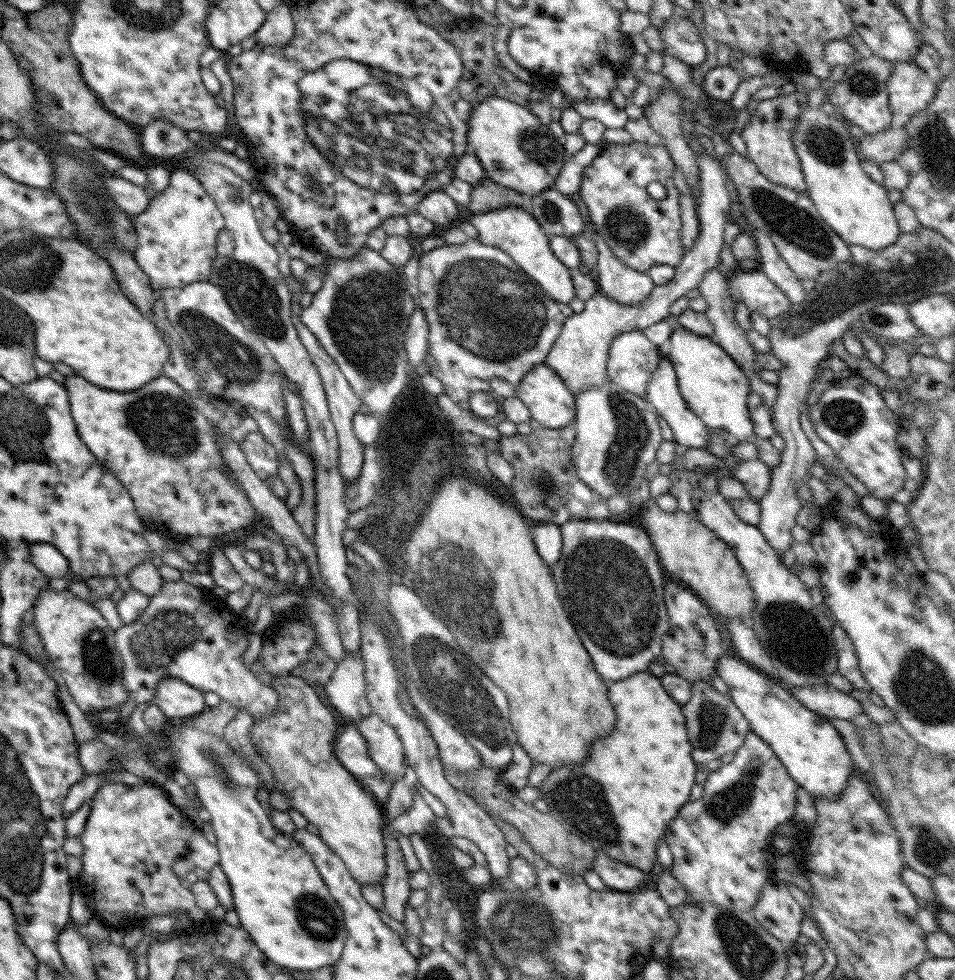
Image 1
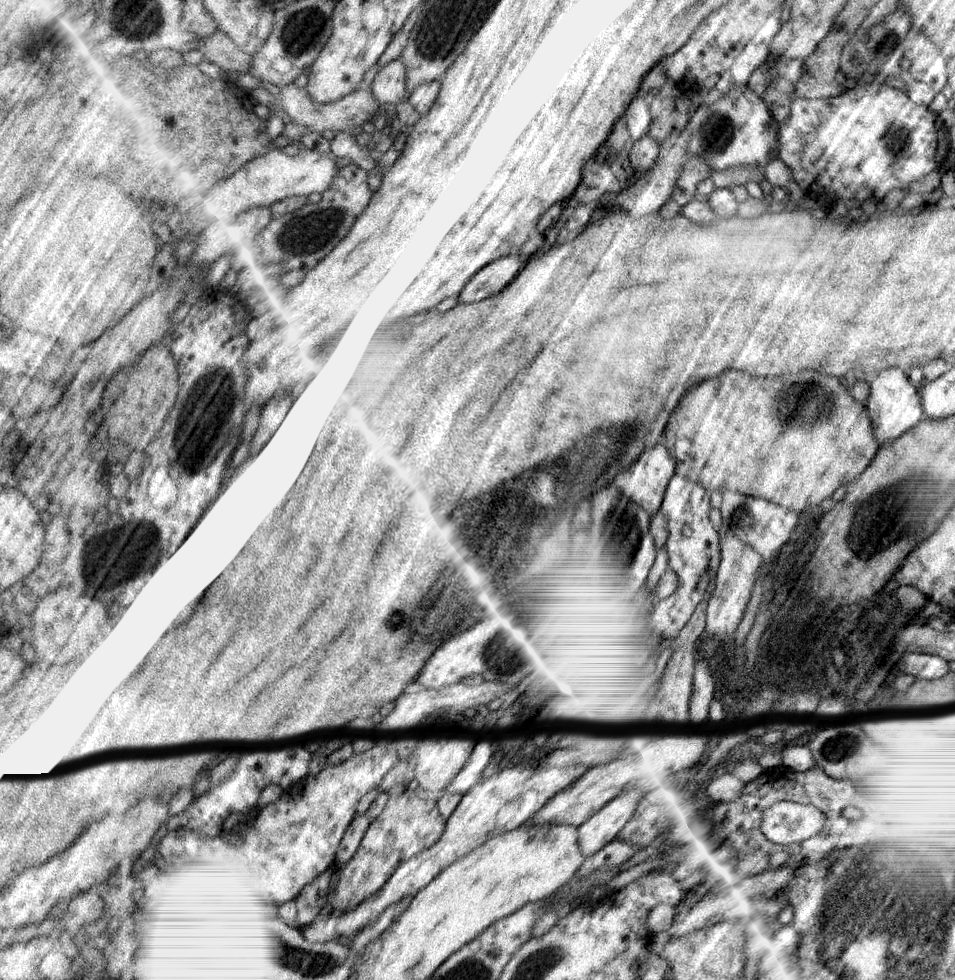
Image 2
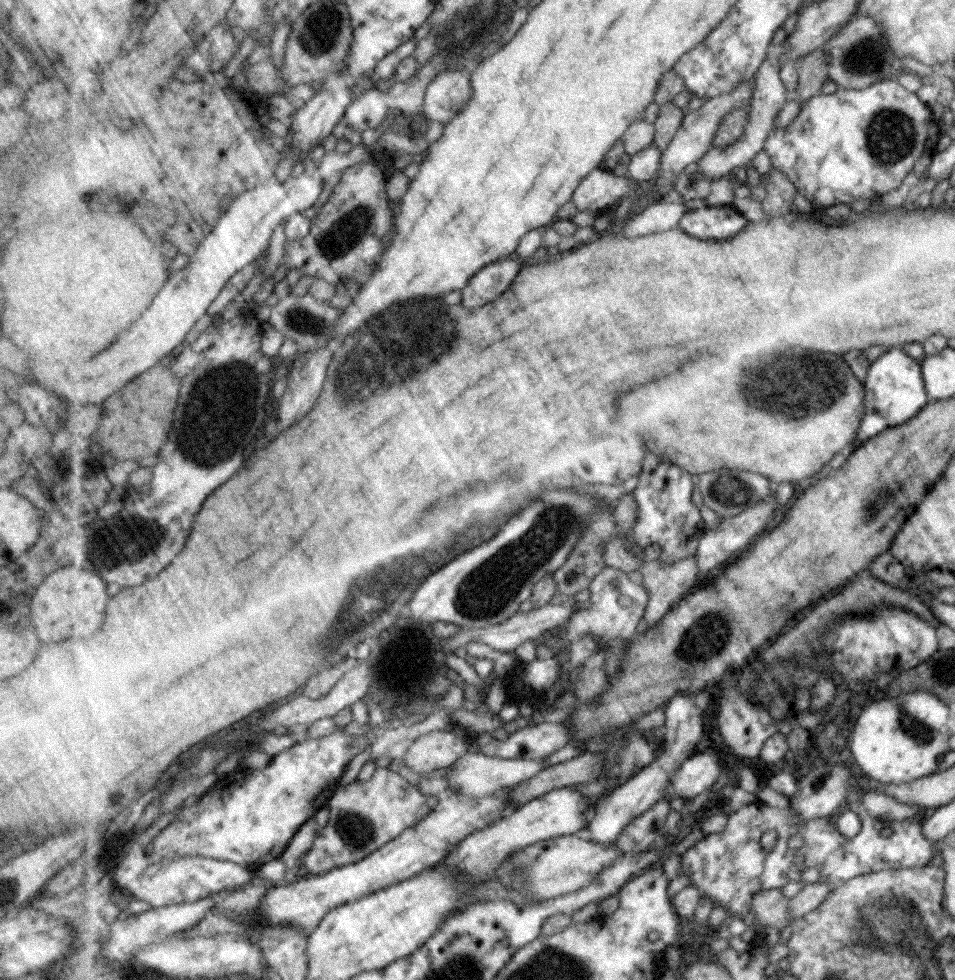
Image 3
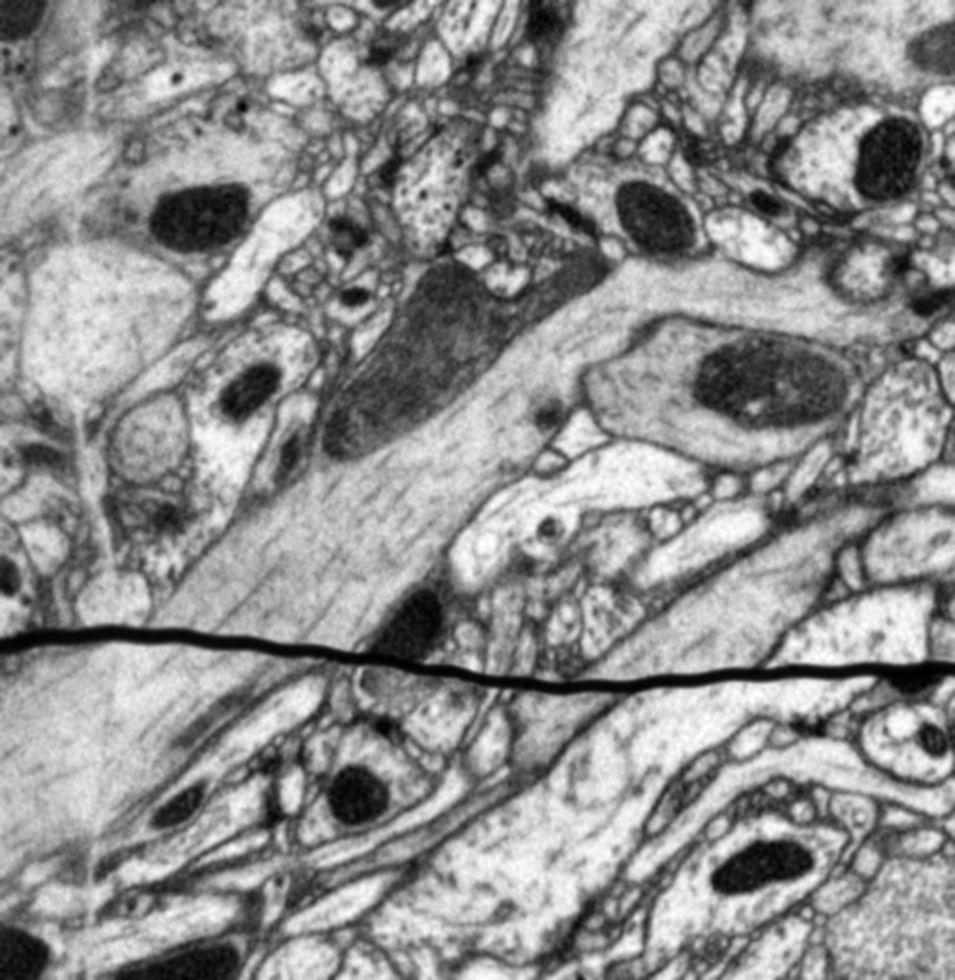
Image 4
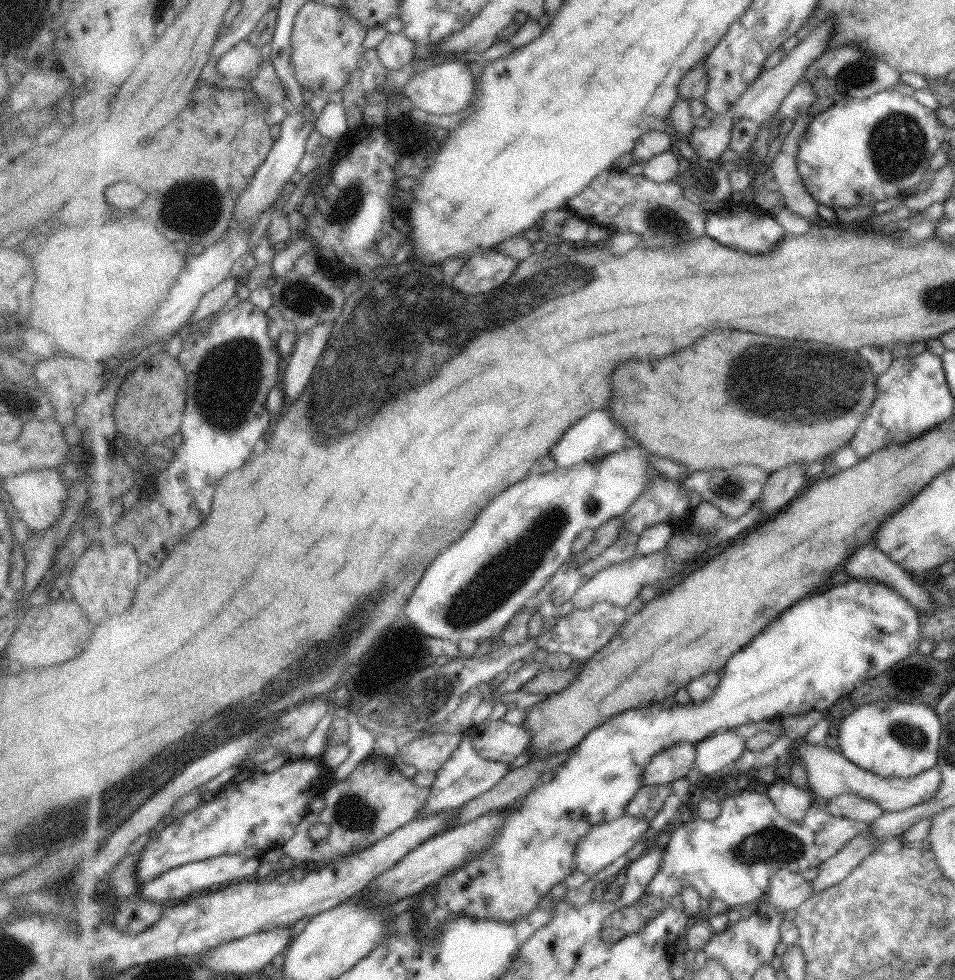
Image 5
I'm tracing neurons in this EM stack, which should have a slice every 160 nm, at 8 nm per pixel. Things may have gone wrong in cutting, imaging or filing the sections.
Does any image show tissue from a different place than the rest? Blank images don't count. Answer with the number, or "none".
1

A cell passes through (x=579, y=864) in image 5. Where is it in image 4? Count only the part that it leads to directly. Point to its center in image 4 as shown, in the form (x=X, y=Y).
(x=836, y=764)

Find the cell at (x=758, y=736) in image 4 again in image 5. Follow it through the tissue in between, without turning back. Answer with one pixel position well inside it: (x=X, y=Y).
(x=726, y=748)

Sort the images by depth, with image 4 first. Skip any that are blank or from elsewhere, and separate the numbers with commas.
4, 5, 3, 2

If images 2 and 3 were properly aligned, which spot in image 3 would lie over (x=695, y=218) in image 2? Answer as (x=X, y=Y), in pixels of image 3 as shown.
(x=687, y=223)

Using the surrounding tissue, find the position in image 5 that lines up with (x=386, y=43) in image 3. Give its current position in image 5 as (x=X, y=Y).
(x=365, y=34)

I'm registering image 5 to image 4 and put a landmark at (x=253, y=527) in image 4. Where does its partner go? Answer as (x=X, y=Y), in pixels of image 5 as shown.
(x=241, y=522)

